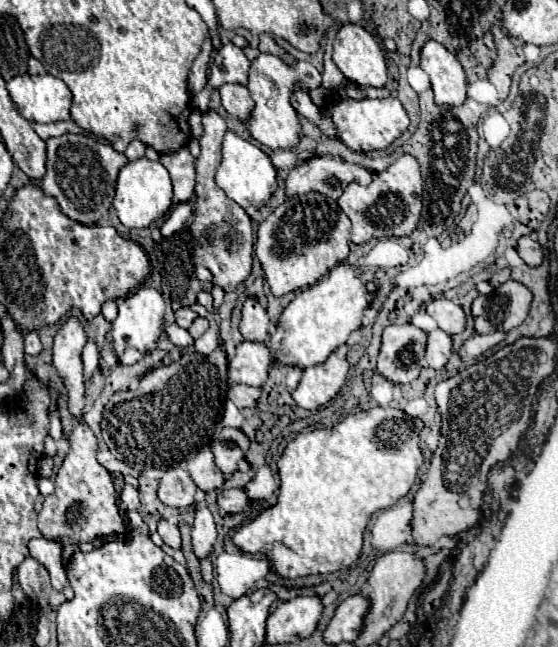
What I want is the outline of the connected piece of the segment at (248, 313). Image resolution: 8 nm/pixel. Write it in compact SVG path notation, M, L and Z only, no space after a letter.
M246 298L244 306L242 306L242 320L240 320L242 336L252 342L266 342L268 324L270 324L270 320L266 316L266 310L254 298Z

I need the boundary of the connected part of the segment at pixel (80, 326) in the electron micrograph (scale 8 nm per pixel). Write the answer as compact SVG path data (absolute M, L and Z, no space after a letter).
M68 316L54 336L54 366L58 368L66 390L68 404L74 416L84 406L84 380L82 380L82 348L86 344L86 328L80 316Z

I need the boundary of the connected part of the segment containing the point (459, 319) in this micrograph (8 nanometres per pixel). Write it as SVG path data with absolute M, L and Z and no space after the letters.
M446 298L432 300L430 304L426 304L426 312L436 320L438 328L442 328L450 336L460 334L466 328L464 310Z

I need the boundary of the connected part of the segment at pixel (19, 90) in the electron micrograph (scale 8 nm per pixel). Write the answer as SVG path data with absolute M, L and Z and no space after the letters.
M22 74L8 82L8 92L28 122L50 124L58 120L70 120L72 94L58 78L48 74Z

